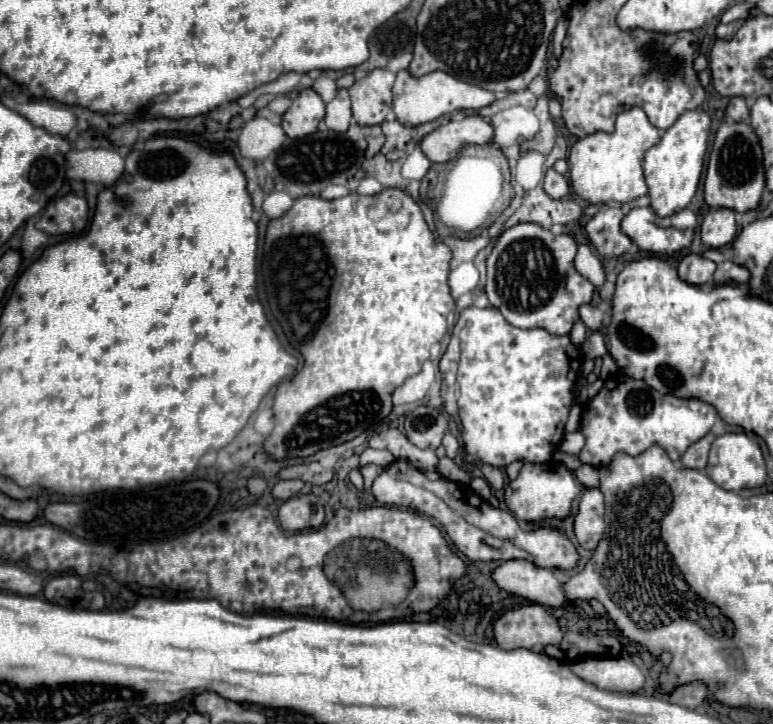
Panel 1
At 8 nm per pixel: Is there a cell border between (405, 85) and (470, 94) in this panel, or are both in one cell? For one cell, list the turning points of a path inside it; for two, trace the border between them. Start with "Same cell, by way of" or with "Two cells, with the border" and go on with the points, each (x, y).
Same cell, by way of (437, 92)

